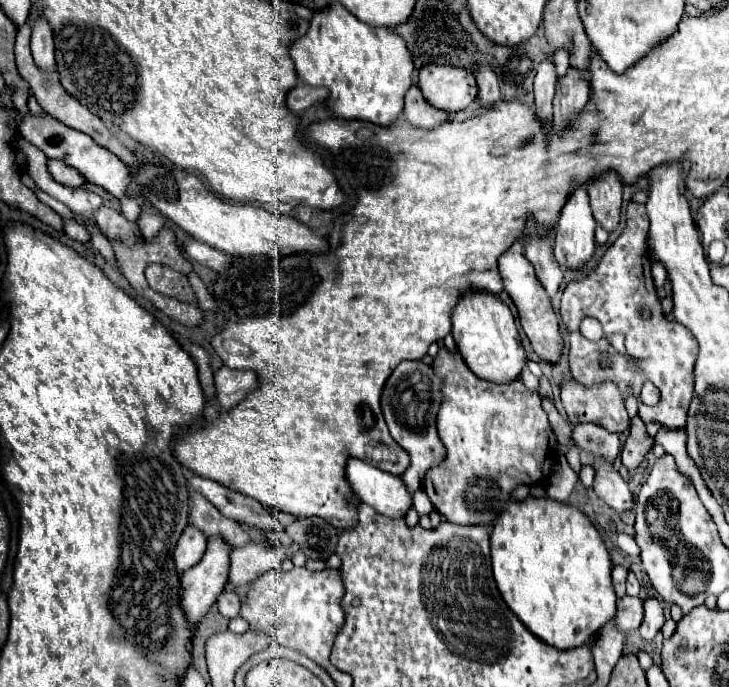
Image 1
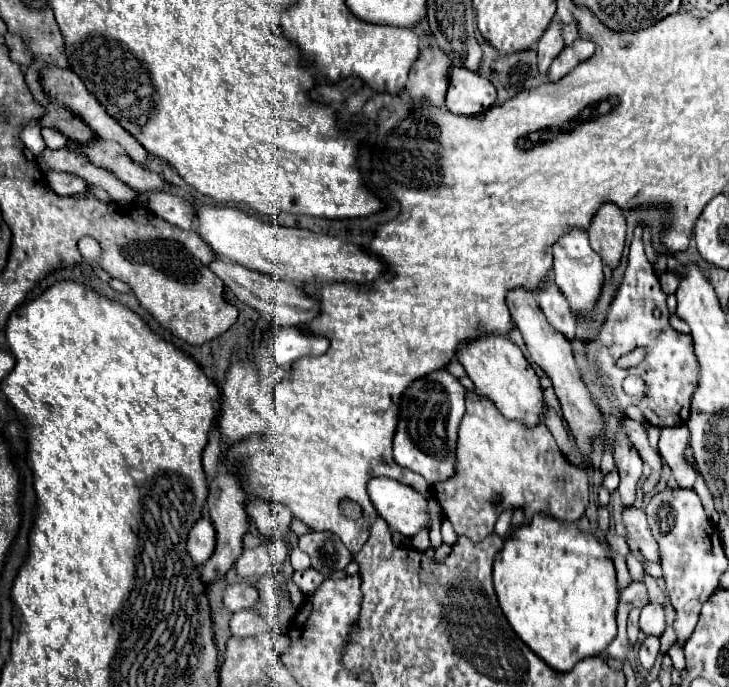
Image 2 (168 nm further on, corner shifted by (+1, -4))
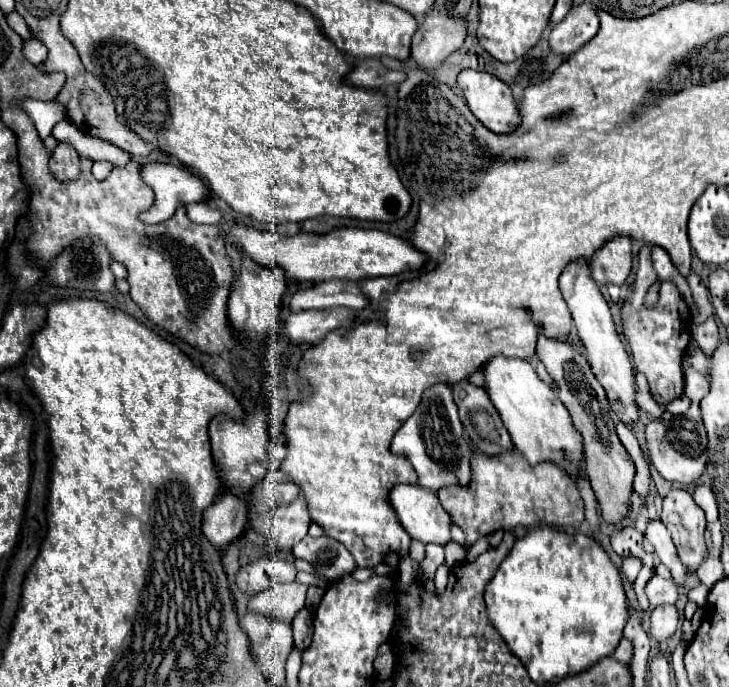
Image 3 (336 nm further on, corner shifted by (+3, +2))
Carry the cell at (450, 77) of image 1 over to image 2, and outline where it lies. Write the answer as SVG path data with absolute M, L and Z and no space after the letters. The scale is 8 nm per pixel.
M449 68L449 86L447 86L447 98L445 106L453 114L471 116L487 110L495 104L497 92L493 84L483 78L477 72L471 72L467 68Z

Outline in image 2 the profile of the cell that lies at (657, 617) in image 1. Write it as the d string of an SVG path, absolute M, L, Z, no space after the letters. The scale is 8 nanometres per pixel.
M645 636L639 644L639 650L637 650L637 656L639 656L639 662L643 668L653 668L657 656L661 654L661 644L659 644L659 638L657 636Z

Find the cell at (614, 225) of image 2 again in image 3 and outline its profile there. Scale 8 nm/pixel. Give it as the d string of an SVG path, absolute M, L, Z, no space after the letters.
M617 236L595 252L591 272L597 284L625 284L633 266L631 240Z

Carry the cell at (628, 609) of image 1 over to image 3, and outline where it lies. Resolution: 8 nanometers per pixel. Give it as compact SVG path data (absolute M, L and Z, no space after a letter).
M661 604L651 614L651 636L659 642L669 638L679 624L679 612L673 604Z

